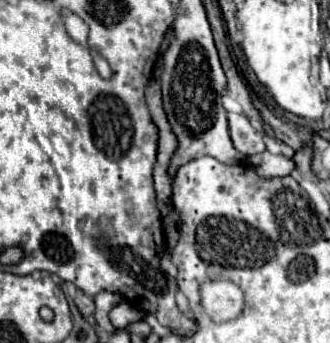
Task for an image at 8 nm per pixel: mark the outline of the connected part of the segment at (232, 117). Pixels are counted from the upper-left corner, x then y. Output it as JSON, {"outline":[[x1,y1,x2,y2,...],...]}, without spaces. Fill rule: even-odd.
{"outline":[[230,112,228,122,230,122,230,136,232,136,232,142,234,142,234,148,240,154,244,154,248,158,252,154,258,154,258,152,266,150,262,132,256,130,246,116]]}

